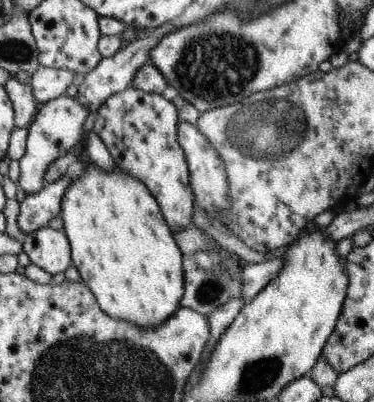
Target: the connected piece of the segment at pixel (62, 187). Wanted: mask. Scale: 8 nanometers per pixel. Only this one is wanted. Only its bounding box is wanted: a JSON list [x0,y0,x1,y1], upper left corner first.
[17,178,71,234]

